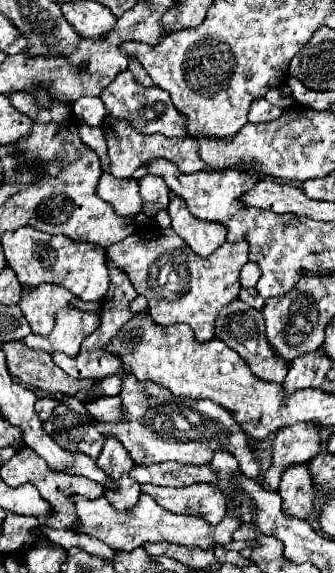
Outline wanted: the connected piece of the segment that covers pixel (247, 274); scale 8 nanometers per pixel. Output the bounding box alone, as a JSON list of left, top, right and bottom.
[240,262,260,288]

